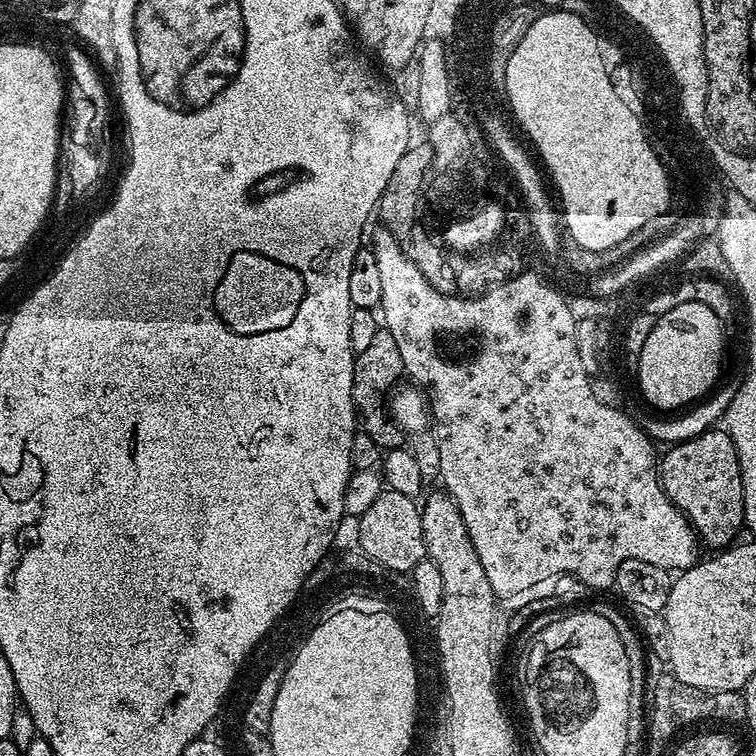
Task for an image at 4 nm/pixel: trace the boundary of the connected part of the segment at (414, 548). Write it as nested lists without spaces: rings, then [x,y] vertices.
[[[389,490],[381,492],[378,498],[374,498],[370,510],[366,510],[366,514],[358,517],[358,524],[360,524],[359,551],[373,565],[381,564],[392,572],[408,574],[428,555],[426,542],[422,538],[420,504],[404,494]]]

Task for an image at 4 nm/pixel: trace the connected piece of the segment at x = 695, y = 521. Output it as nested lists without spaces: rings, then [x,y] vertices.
[[[716,426],[696,437],[673,443],[668,453],[663,453],[658,464],[660,484],[666,490],[670,502],[682,510],[682,514],[696,529],[697,537],[712,550],[723,550],[737,539],[744,528],[744,495],[742,494],[742,470],[738,452],[730,434]]]

